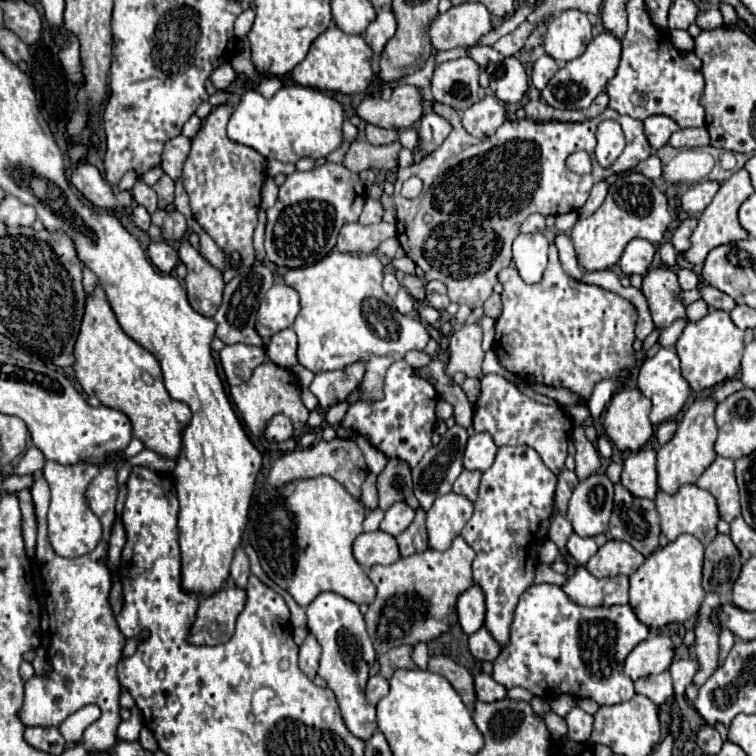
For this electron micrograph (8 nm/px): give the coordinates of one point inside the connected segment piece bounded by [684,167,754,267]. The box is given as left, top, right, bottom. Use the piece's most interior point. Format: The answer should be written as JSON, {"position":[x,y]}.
{"position":[718,224]}

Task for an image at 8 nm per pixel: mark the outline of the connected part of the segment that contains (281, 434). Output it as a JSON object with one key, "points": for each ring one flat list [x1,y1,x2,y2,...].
{"points":[[274,415,266,427,266,437,272,441,272,443,278,443,278,441,286,441,294,435,294,425,292,421,286,417,286,415]]}

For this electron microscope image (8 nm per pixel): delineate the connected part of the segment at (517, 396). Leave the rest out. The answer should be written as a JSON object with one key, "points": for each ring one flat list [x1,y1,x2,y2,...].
{"points":[[484,375,482,391,476,401,474,431,488,431,498,447,504,445,528,445,536,449,546,467,560,475,568,455,568,441,572,437,572,419,558,405,544,405,526,397,514,383,500,375]]}

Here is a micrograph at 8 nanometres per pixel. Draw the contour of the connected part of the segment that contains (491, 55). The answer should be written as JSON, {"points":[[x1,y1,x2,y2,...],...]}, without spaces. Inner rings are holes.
{"points":[[474,47,474,49,470,49,468,55,472,59,476,59,480,65,488,65,498,59,498,51,494,51,492,47]]}

